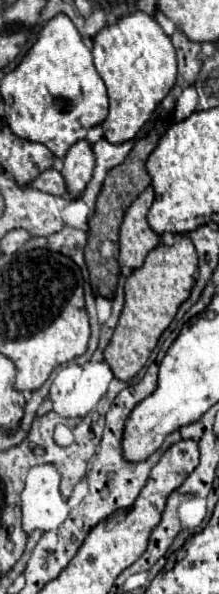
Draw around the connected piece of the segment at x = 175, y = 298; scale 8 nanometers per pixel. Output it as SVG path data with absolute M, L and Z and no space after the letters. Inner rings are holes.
M187 235L175 245L159 245L149 251L143 267L135 269L125 283L125 307L115 327L115 333L105 349L105 361L113 375L121 381L131 381L147 363L157 347L161 333L171 325L177 309L189 299L197 271L197 253Z

